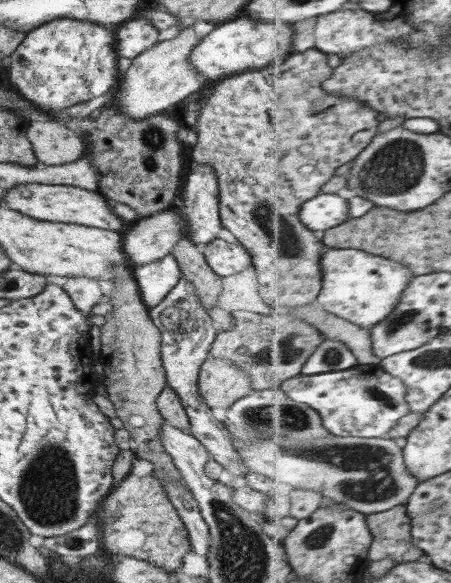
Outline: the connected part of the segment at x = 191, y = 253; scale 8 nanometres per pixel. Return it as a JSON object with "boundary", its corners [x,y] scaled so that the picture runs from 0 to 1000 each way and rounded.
{"boundary":[[[424,407],[401,408],[386,419],[375,434],[379,434],[384,443],[392,448],[404,477],[424,485],[430,492],[446,525],[457,532],[479,525],[479,509],[483,509],[490,501],[490,475],[483,470],[477,470],[457,451],[457,446],[443,431],[443,412]]]}

